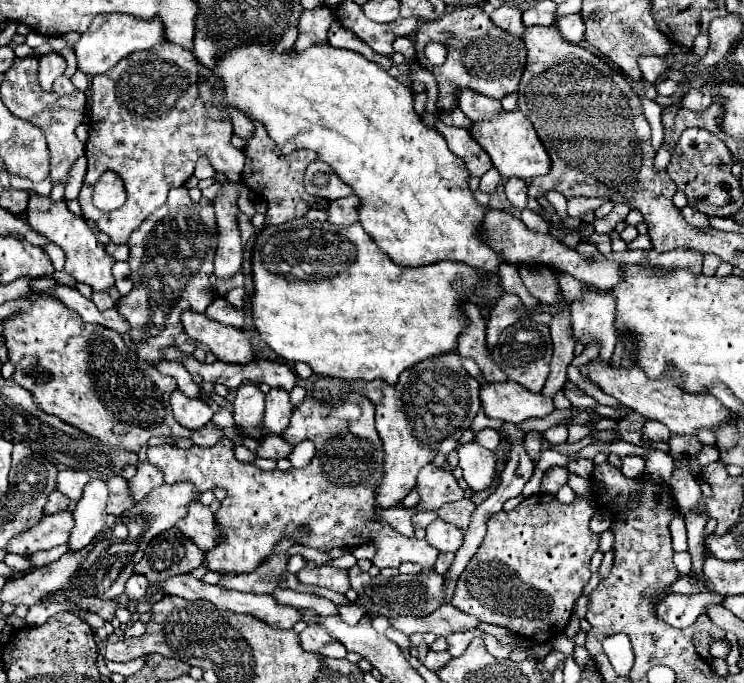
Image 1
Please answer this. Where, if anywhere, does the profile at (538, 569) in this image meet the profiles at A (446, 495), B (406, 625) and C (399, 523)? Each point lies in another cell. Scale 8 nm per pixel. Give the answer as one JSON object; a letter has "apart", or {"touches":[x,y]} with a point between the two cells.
{"A":"apart","B":{"touches":[464,612]},"C":"apart"}

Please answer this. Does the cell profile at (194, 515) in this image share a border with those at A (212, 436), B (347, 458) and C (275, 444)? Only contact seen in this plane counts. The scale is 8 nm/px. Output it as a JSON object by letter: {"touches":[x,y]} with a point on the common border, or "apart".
{"A":"apart","B":{"touches":[219,530]},"C":"apart"}

